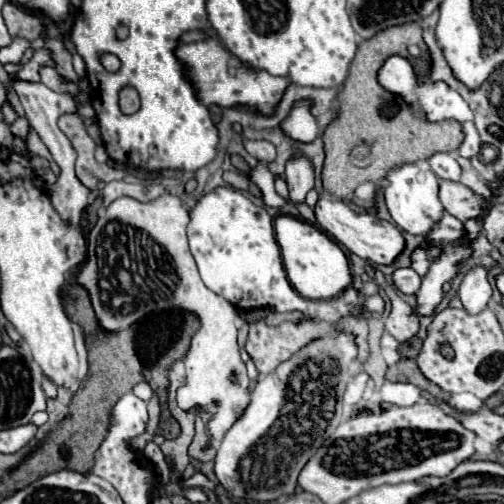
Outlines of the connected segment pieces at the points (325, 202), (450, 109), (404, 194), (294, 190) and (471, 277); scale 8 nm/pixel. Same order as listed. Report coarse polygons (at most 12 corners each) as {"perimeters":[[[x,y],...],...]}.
{"perimeters":[[[331,194],[315,206],[317,224],[353,254],[391,264],[401,230],[357,212]],[[401,56],[387,58],[379,84],[427,120],[473,120],[467,102],[445,82],[419,82]],[[403,164],[387,174],[385,204],[409,234],[443,216],[439,178]],[[307,158],[289,160],[285,168],[289,202],[303,204],[313,188]],[[471,268],[459,286],[469,314],[491,300],[489,270]]]}

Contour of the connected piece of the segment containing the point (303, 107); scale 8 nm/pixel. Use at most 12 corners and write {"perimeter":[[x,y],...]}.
{"perimeter":[[297,102],[283,132],[295,140],[317,138],[317,122],[307,102]]}

